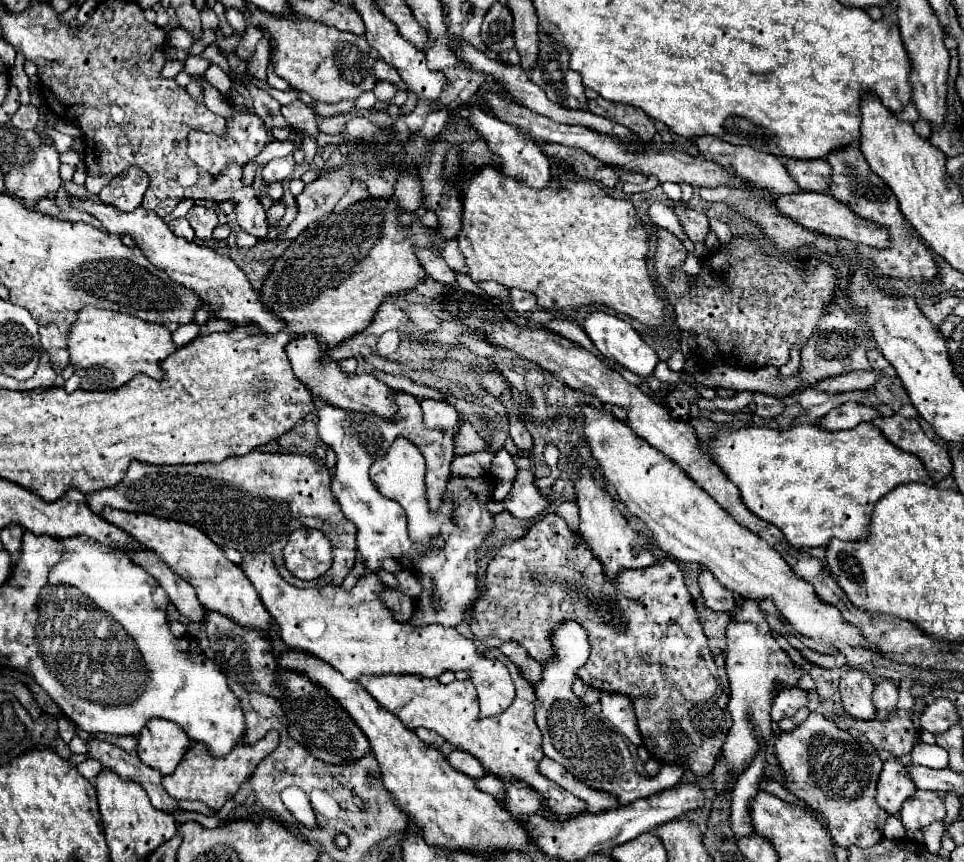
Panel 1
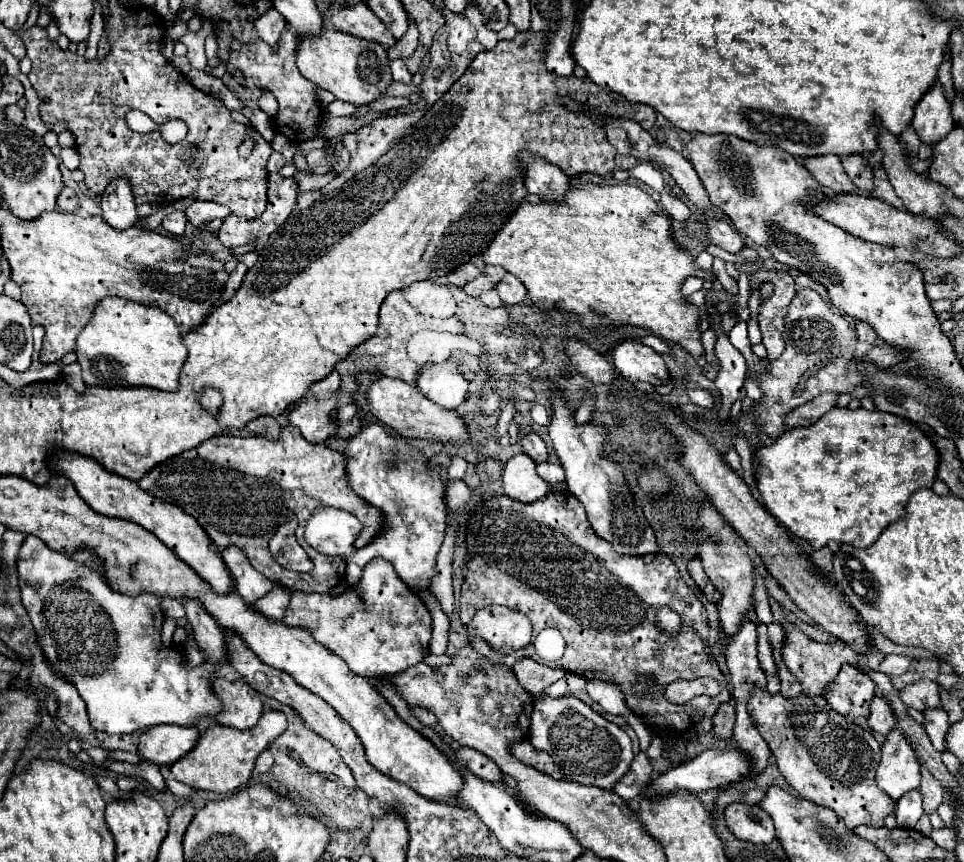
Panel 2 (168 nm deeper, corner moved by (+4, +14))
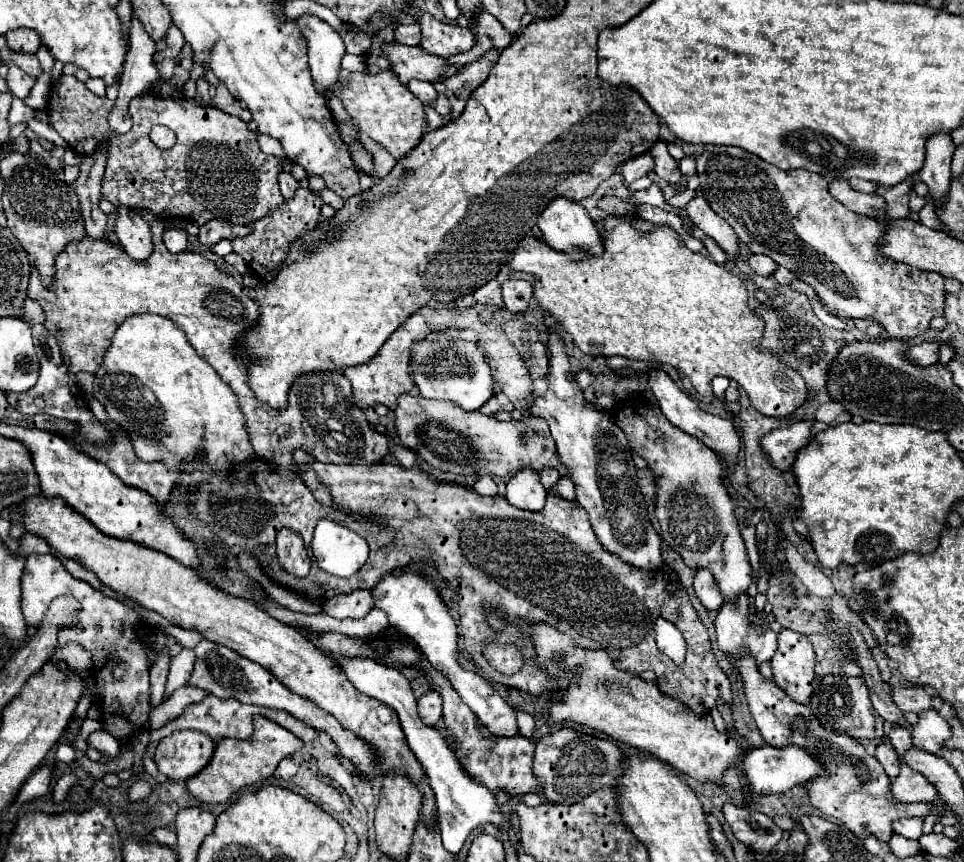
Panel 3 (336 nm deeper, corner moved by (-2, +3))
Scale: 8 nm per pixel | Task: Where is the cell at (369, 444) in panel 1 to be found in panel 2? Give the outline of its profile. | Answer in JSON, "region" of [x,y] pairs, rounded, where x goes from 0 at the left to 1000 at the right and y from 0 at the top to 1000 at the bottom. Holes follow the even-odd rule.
{"region":[[[398,493],[376,495],[376,500],[361,512],[357,528],[365,567],[384,586],[392,588],[400,604],[398,616],[384,632],[359,642],[361,679],[371,679],[380,653],[388,646],[396,646],[409,655],[413,669],[425,683],[432,688],[446,683],[446,672],[452,667],[452,644],[463,614],[456,544],[442,537],[440,528],[427,521],[423,509],[405,502]]]}

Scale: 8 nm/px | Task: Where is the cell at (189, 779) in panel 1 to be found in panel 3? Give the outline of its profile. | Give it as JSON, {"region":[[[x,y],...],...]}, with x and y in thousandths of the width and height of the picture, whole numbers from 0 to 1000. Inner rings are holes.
{"region":[[[266,831],[261,856],[257,856],[253,861],[243,858],[243,856],[230,856],[224,863],[216,889],[207,898],[195,903],[193,912],[195,912],[197,921],[201,921],[207,930],[234,933],[239,928],[239,923],[243,919],[247,919],[249,914],[278,905],[282,900],[282,896],[286,893],[288,884],[293,879],[305,875],[311,868],[313,868],[313,858],[309,854],[305,854],[303,849],[299,849],[297,845],[288,842],[286,838],[282,838],[274,831]]]}

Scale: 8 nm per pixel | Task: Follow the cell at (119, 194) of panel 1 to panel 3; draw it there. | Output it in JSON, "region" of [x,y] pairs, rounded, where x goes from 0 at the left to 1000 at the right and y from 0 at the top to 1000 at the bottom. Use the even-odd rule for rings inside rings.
{"region":[[[124,241],[120,260],[118,260],[118,269],[135,299],[149,302],[156,297],[158,292],[156,262],[145,253],[143,246]]]}

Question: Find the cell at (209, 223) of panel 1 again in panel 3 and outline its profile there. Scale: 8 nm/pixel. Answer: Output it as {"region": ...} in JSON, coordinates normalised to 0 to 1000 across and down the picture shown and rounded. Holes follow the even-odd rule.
{"region":[[[218,255],[216,260],[207,262],[207,271],[205,278],[214,285],[224,283],[230,276],[243,276],[243,274],[255,274],[259,269],[257,262],[251,260],[237,260],[237,258],[228,258],[228,255]]]}

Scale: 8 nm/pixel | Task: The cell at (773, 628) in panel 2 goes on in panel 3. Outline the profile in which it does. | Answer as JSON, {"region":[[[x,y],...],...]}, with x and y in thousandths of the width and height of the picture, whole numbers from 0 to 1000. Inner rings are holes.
{"region":[[[809,731],[807,752],[799,770],[805,794],[822,812],[838,817],[844,791],[844,754],[838,740],[824,731]]]}

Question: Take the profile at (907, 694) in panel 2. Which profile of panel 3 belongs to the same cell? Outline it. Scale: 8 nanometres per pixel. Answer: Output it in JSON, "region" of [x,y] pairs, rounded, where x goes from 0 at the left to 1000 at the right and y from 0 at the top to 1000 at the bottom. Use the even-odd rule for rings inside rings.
{"region":[[[932,798],[932,800],[925,800],[925,812],[929,812],[929,817],[936,826],[954,828],[954,826],[967,821],[967,812],[959,803],[959,798]]]}

